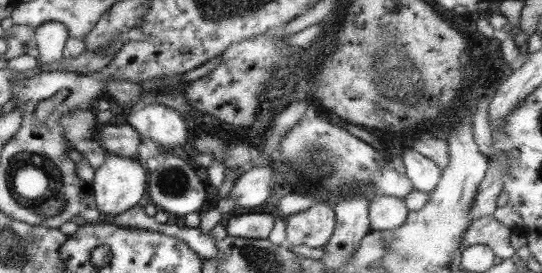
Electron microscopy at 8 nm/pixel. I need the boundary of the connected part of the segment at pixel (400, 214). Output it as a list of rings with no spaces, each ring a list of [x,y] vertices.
[[[377,193],[369,202],[367,212],[369,228],[380,232],[383,230],[394,232],[404,224],[408,211],[402,199]]]

